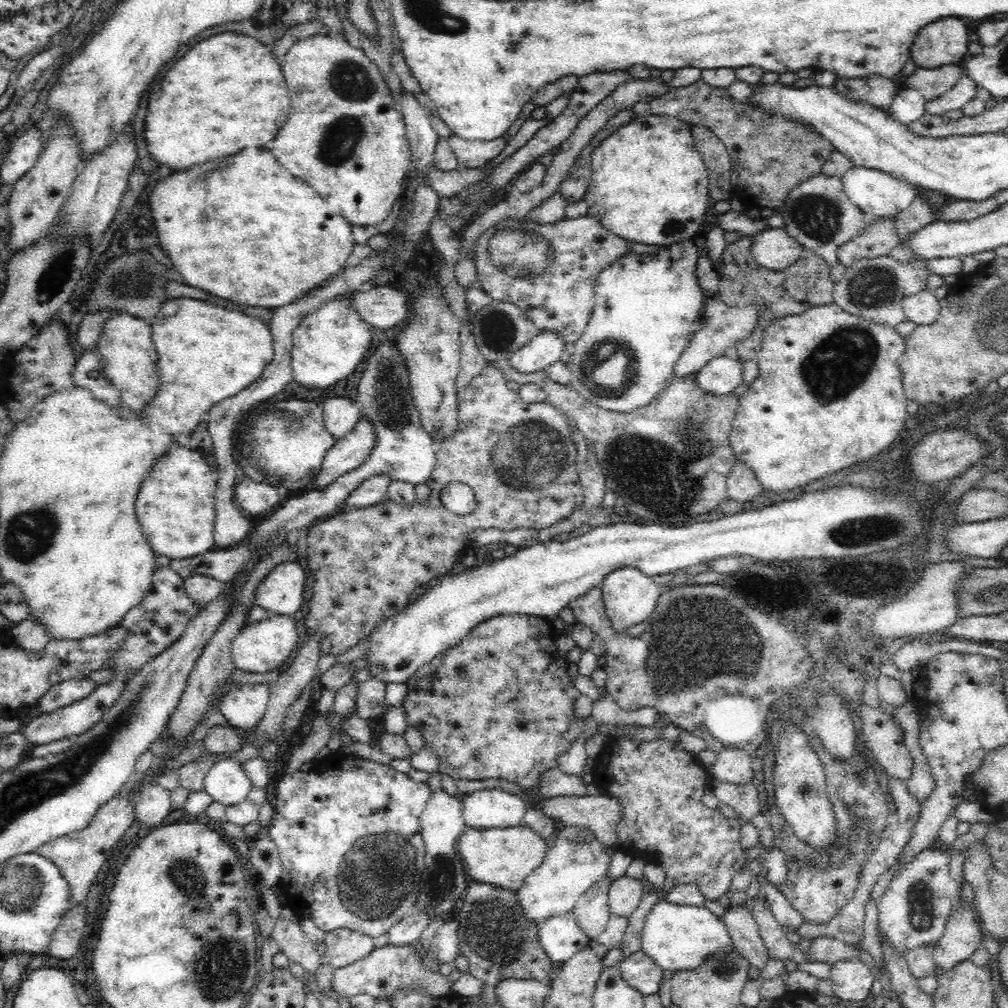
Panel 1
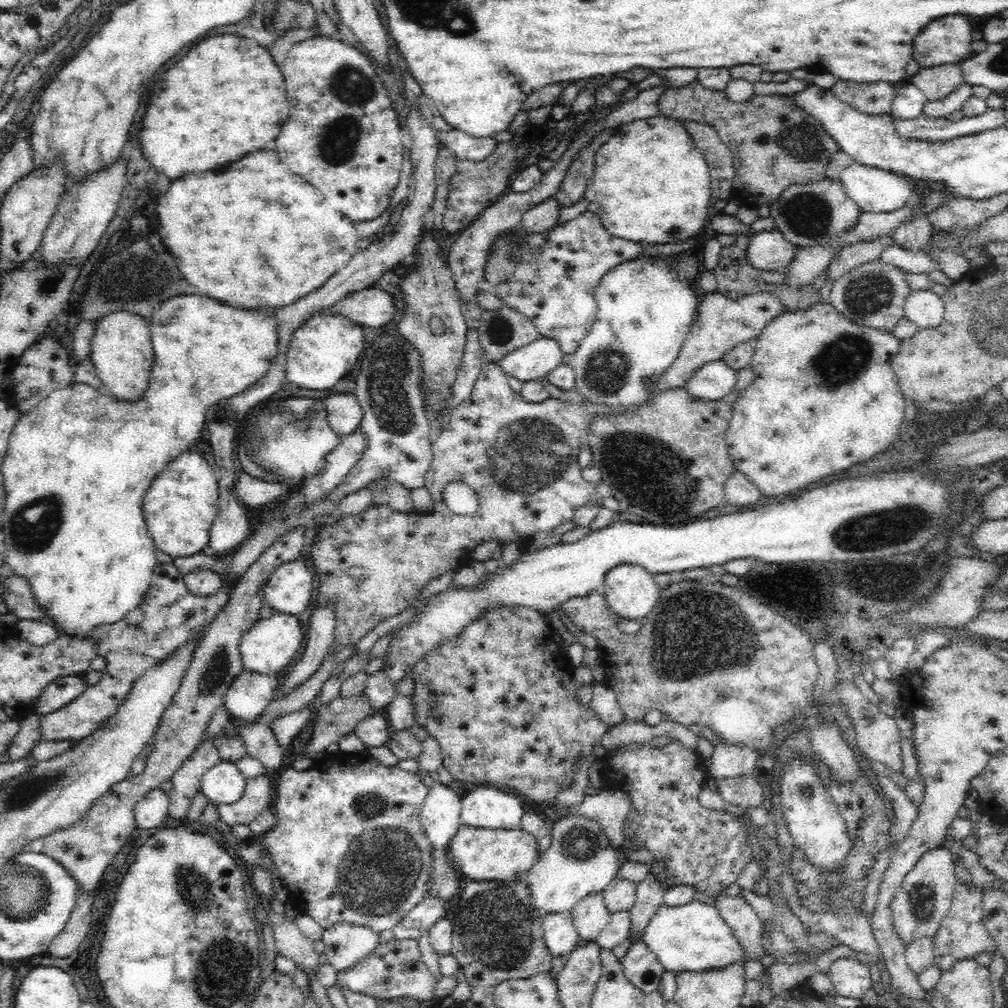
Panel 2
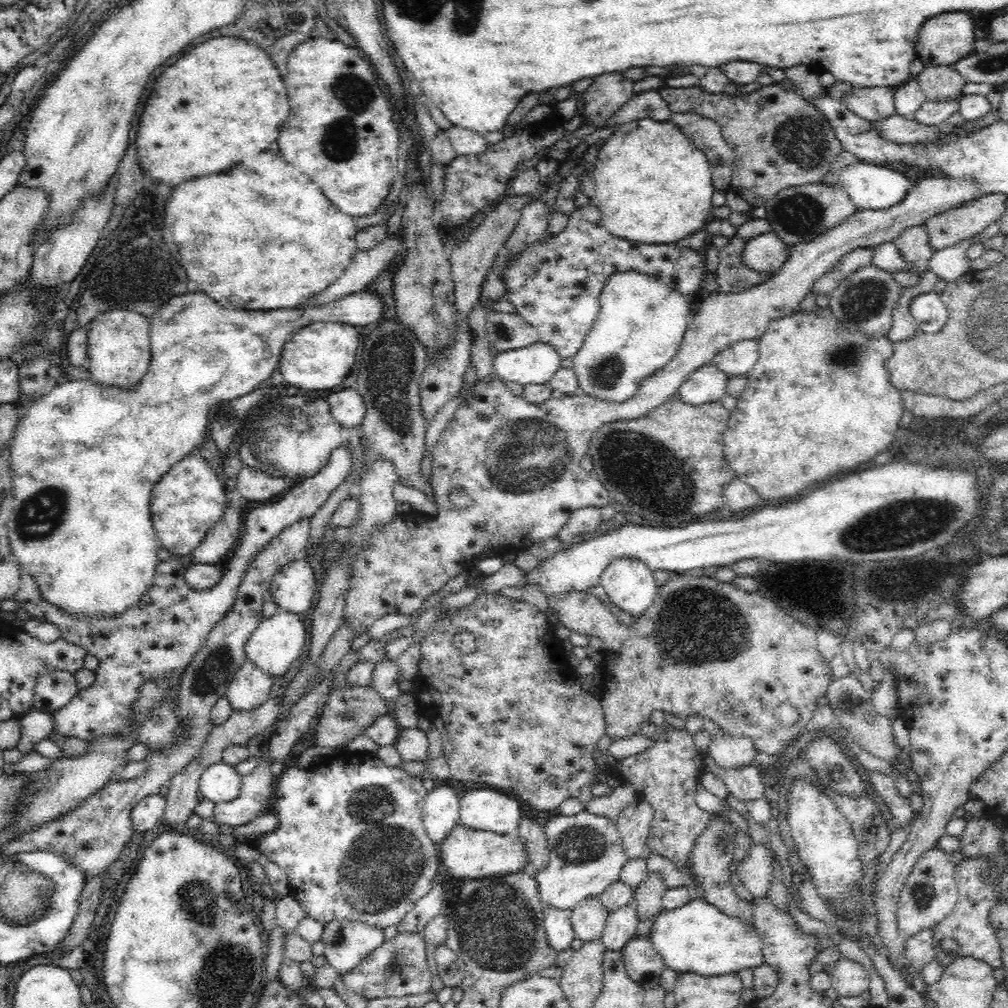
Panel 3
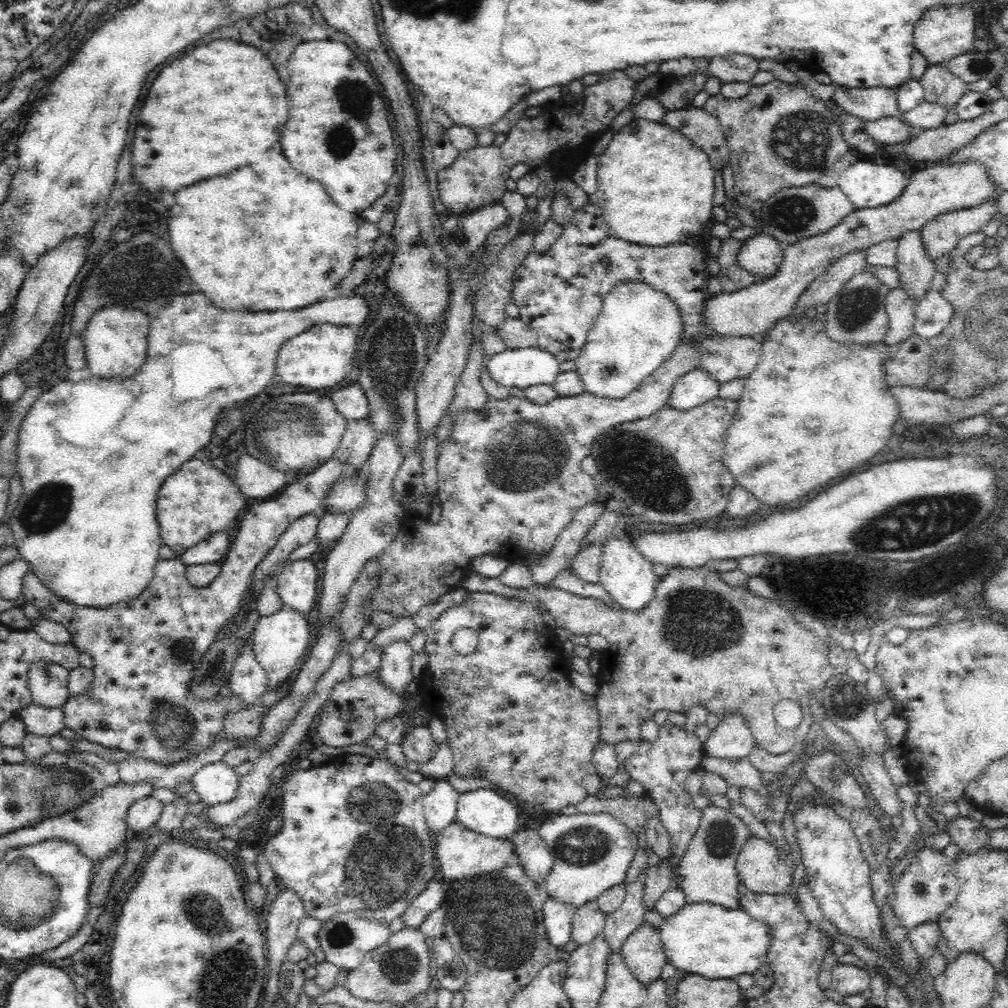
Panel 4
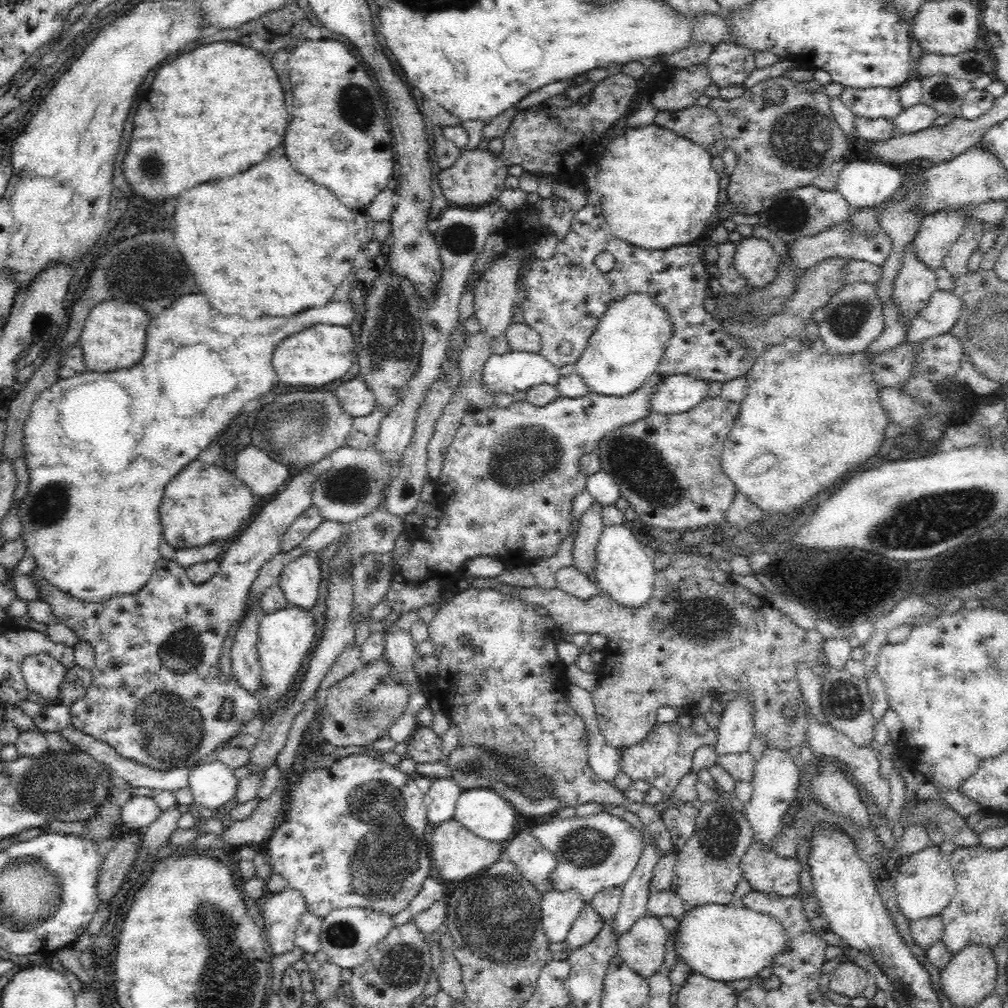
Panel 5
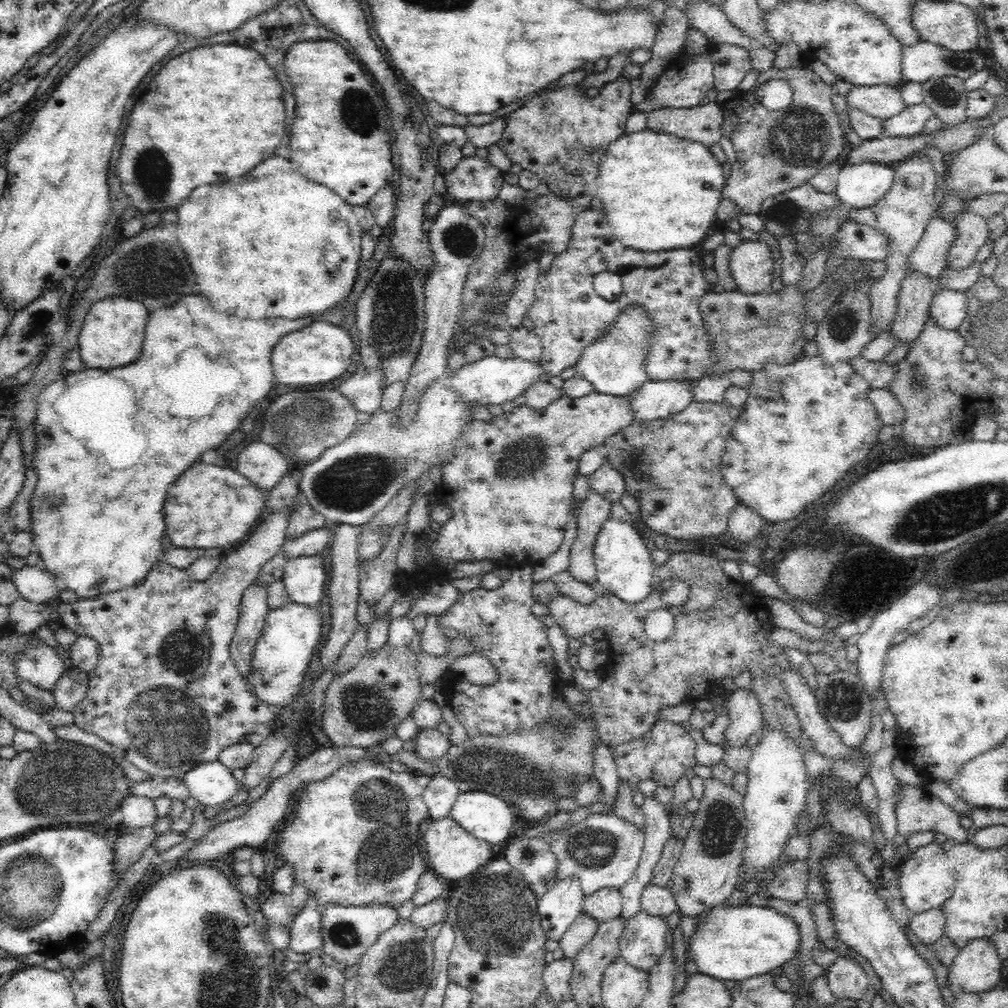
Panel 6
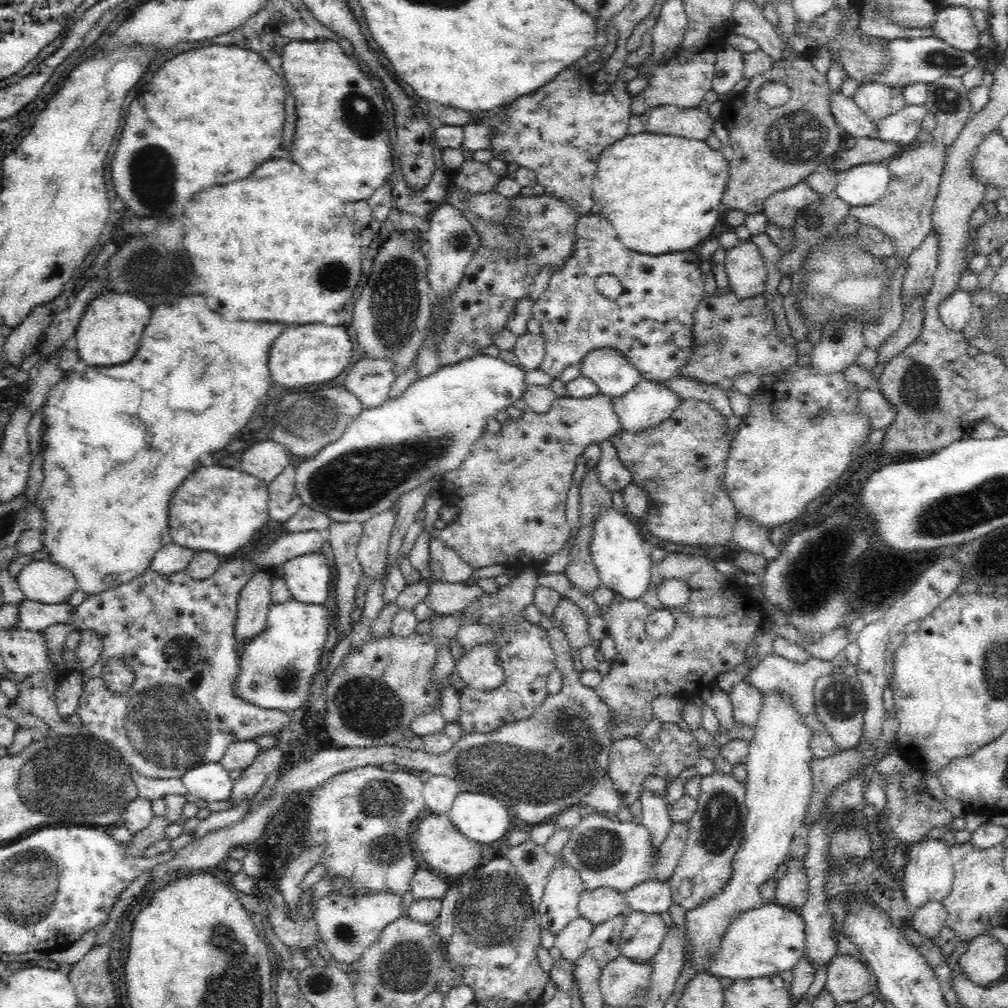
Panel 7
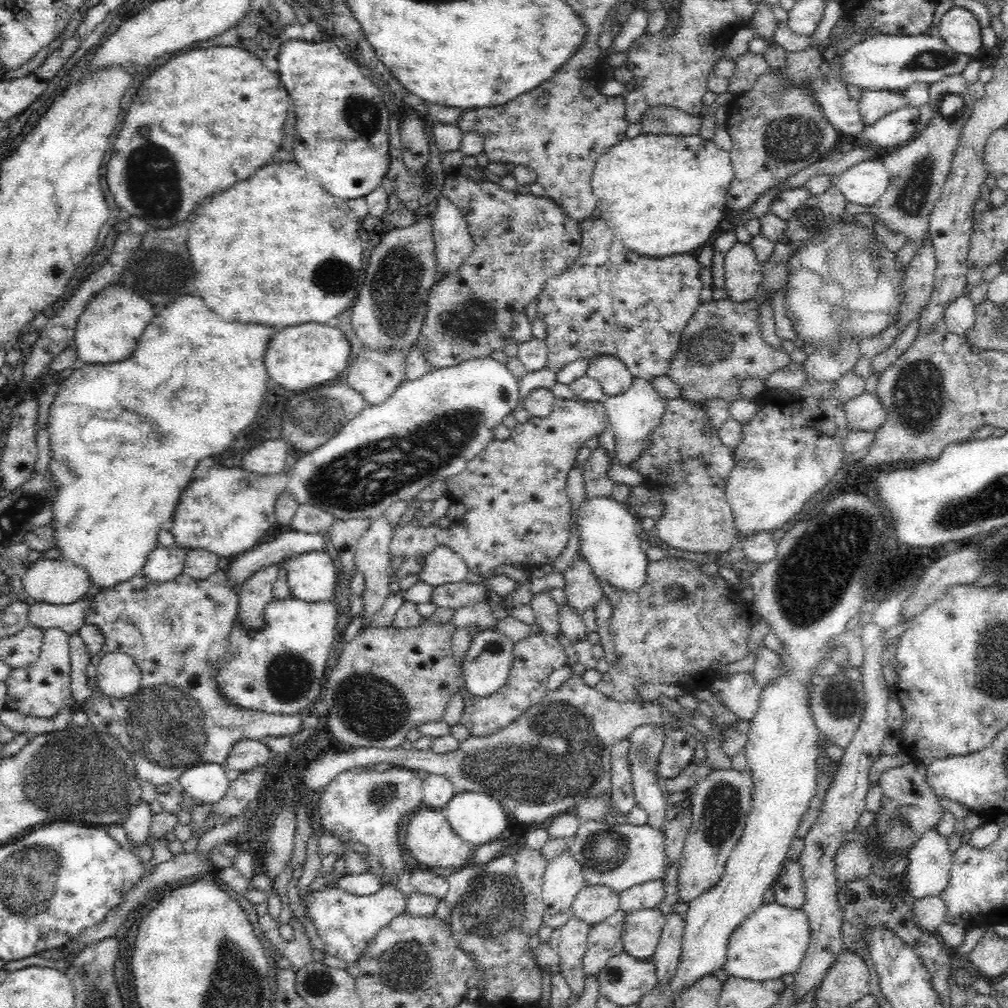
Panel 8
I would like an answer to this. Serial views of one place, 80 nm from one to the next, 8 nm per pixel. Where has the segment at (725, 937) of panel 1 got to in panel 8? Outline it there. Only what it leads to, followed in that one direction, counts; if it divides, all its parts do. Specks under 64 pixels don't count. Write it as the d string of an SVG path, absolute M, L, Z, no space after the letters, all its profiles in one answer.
M776 901L766 903L752 912L736 929L728 940L727 956L722 970L728 977L740 978L763 982L771 979L778 979L785 974L794 975L803 959L807 955L811 929L807 914L802 909L786 908Z

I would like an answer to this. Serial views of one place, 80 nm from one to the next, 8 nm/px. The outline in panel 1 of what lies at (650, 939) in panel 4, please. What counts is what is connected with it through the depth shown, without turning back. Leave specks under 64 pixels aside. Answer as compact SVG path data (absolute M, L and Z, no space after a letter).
M640 949L618 964L621 977L643 997L658 993L663 970Z

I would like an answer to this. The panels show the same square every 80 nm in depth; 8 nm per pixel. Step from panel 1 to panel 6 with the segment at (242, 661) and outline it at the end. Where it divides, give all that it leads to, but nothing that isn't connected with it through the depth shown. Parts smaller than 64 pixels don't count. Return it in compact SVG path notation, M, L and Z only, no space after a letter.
M292 602L269 610L249 668L249 691L268 702L269 706L290 704L300 692L302 678L321 636L322 613L314 607Z

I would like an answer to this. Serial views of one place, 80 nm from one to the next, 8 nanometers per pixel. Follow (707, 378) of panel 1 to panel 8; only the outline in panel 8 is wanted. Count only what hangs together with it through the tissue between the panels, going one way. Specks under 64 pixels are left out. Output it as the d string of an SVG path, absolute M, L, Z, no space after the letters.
M633 377L632 384L626 392L603 399L603 407L616 440L616 457L624 467L631 466L644 451L647 451L651 444L651 433L660 424L669 400L670 395L658 392L652 383L643 377Z

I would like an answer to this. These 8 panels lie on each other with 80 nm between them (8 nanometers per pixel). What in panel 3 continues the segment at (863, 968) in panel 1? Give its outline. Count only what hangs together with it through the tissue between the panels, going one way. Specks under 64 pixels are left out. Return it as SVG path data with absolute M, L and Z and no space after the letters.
M840 957L829 972L839 997L857 997L868 992L871 974L858 962Z

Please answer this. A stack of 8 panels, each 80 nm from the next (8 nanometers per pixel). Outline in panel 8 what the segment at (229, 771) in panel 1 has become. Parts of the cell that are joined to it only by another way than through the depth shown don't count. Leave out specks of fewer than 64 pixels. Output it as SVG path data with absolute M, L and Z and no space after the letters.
M208 763L185 770L179 778L183 794L203 804L217 803L228 792L229 784L224 766Z

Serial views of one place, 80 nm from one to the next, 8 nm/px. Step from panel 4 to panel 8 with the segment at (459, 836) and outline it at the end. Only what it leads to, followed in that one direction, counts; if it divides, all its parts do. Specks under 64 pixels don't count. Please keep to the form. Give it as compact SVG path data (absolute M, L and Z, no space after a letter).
M424 806L424 810L416 812L410 820L408 820L408 830L406 830L406 850L412 852L412 856L420 862L426 864L428 870L439 868L454 868L456 870L463 869L472 865L473 854L476 851L472 844L468 844L462 840L456 832L453 831L452 825L441 810L428 810L428 806Z

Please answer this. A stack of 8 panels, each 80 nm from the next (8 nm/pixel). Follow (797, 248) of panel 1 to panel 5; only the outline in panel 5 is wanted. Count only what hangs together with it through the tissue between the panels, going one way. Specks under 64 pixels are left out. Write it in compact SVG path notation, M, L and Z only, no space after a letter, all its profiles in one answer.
M751 236L737 245L733 267L749 287L764 288L774 280L781 259L770 242Z

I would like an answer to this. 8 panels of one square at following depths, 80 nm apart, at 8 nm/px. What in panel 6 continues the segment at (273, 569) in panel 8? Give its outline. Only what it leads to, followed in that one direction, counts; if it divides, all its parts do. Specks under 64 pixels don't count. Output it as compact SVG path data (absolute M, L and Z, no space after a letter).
M255 582L244 591L240 616L229 646L231 659L235 661L236 668L246 682L250 674L253 652L269 611L266 590L267 588L258 586Z

